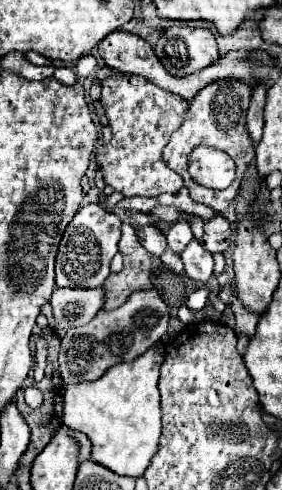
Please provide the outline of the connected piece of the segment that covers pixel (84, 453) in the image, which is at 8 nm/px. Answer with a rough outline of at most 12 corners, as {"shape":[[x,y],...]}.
{"shape":[[78,431],[68,435],[78,443],[78,459],[90,459],[90,441]]}

